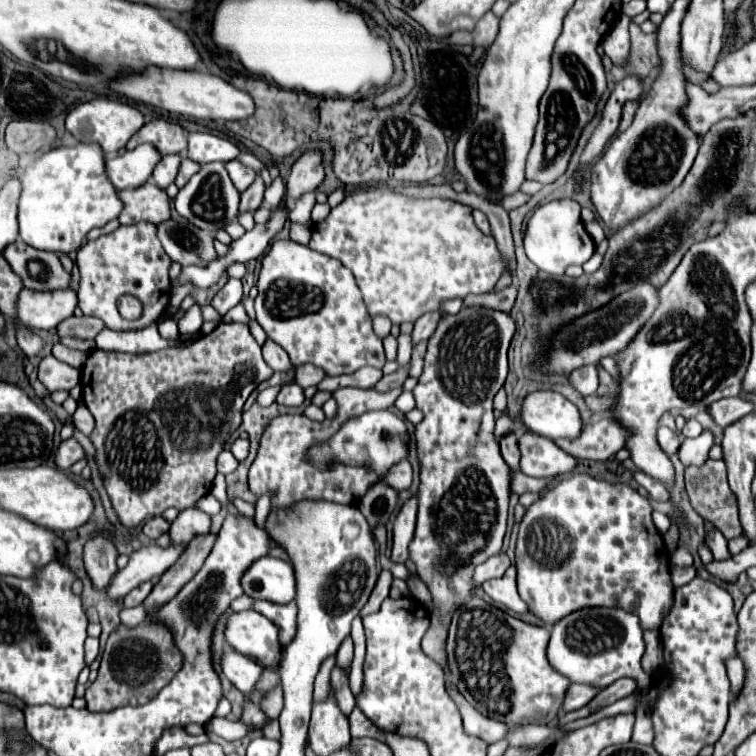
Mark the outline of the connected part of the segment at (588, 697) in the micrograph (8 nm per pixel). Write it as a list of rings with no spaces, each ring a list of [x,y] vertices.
[[[580,683],[570,685],[570,687],[568,687],[568,695],[566,695],[566,699],[564,699],[562,711],[568,713],[568,711],[574,711],[574,709],[580,709],[580,707],[588,705],[588,703],[594,699],[596,693],[598,693],[598,689],[594,691],[590,685],[580,685]]]

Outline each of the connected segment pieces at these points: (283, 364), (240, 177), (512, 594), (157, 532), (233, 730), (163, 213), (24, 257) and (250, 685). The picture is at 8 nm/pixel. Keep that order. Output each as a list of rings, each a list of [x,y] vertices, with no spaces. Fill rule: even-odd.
[[[272,339],[266,341],[266,345],[262,347],[264,353],[264,361],[274,369],[274,371],[282,371],[282,373],[290,373],[294,371],[294,365],[288,359],[288,353],[284,349],[280,349]]]
[[[238,159],[228,161],[228,163],[226,163],[226,171],[228,171],[228,175],[230,175],[232,183],[236,185],[236,189],[238,189],[240,193],[242,193],[242,191],[246,191],[246,189],[252,185],[254,177],[256,177],[254,169],[250,169],[250,167],[242,165]]]
[[[514,565],[502,577],[484,581],[482,589],[490,599],[506,605],[508,609],[512,609],[516,613],[526,613],[526,609],[528,609],[516,591],[516,567]]]
[[[152,517],[150,521],[144,523],[142,533],[144,533],[148,539],[156,539],[156,537],[160,537],[162,533],[166,533],[168,527],[170,527],[170,525],[168,525],[162,517]]]
[[[214,717],[214,719],[210,719],[210,721],[204,725],[204,729],[218,733],[218,735],[224,737],[226,741],[244,739],[244,737],[250,733],[250,729],[248,729],[244,723],[240,723],[240,721],[228,721],[228,719],[224,719],[224,717]]]
[[[150,181],[138,189],[120,191],[120,199],[124,203],[124,211],[118,217],[122,225],[132,225],[140,221],[150,221],[158,225],[170,217],[170,199],[166,191]]]
[[[22,241],[10,243],[4,253],[12,271],[22,277],[24,287],[34,291],[54,291],[70,285],[70,275],[64,271],[56,253],[34,249]]]
[[[226,647],[222,659],[220,659],[220,669],[224,673],[224,677],[238,687],[244,695],[254,693],[254,685],[262,673],[262,667],[258,667],[254,661],[250,661],[248,657],[240,655],[238,651]]]

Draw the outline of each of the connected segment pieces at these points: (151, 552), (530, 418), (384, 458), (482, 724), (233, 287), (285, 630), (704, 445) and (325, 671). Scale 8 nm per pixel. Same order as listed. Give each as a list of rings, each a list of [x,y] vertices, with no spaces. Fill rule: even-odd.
[[[146,545],[146,547],[136,549],[134,553],[130,553],[128,565],[114,575],[108,595],[112,599],[124,597],[140,583],[150,581],[156,575],[158,577],[164,575],[164,571],[168,571],[176,563],[176,559],[182,555],[182,551],[186,551],[186,545],[184,547]]]
[[[534,391],[526,395],[520,419],[530,431],[548,439],[574,439],[582,431],[578,409],[556,391]]]
[[[368,411],[356,419],[350,419],[342,425],[342,429],[330,437],[324,447],[314,447],[310,453],[314,463],[326,467],[328,463],[346,463],[346,465],[366,465],[372,467],[380,477],[398,461],[406,459],[408,455],[408,433],[404,419],[398,417],[394,411]]]
[[[448,687],[448,693],[454,697],[460,713],[462,713],[466,733],[472,733],[472,735],[476,735],[476,737],[480,737],[480,739],[484,739],[488,743],[504,739],[506,723],[496,723],[494,719],[488,719],[488,717],[476,713],[472,707],[468,707],[466,699],[462,699],[462,695],[454,687]]]
[[[230,279],[210,301],[210,305],[220,313],[226,315],[234,305],[238,305],[242,299],[242,283],[240,279]]]
[[[254,601],[254,609],[278,627],[280,645],[284,649],[296,635],[296,603],[276,605],[272,601]]]
[[[702,431],[700,437],[696,439],[684,439],[678,457],[682,461],[682,465],[702,465],[708,459],[708,451],[712,447],[714,439],[710,431]]]
[[[332,655],[332,659],[326,659],[324,665],[320,665],[320,671],[314,681],[313,703],[326,700],[330,688],[330,671],[334,665],[336,665],[336,655]]]

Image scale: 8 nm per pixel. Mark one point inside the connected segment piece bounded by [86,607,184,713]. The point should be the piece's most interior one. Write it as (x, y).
(138, 662)

